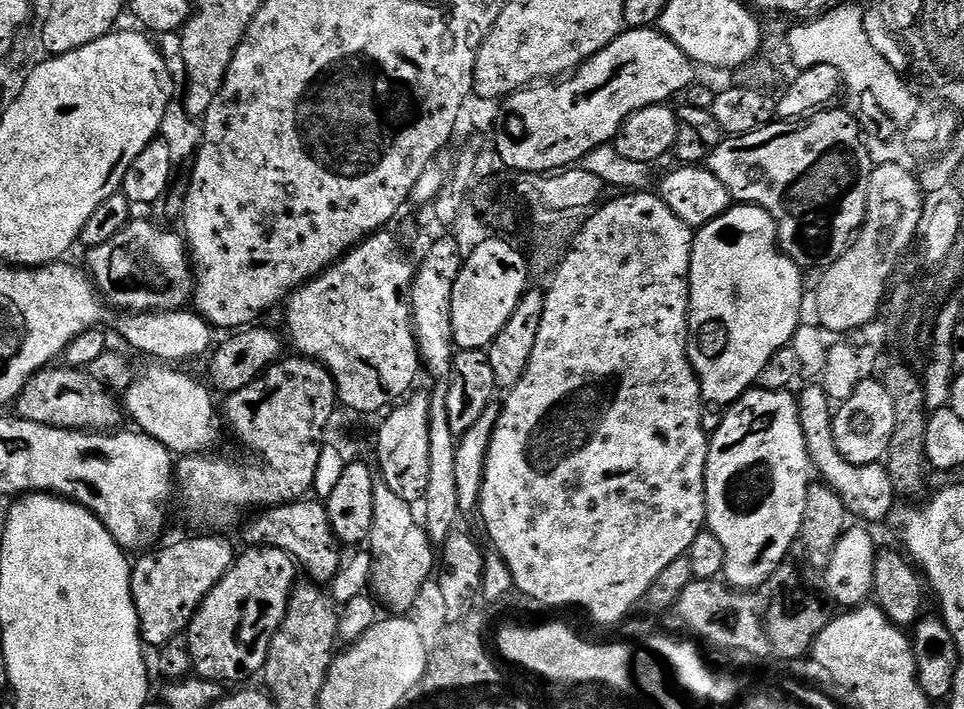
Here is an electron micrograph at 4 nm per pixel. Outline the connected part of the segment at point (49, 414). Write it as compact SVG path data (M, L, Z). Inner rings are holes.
M49 366L22 389L14 402L15 415L22 420L55 428L74 428L78 432L108 432L121 427L122 408L87 371L79 367ZM88 373L88 376L87 374ZM104 391L104 392L103 392Z

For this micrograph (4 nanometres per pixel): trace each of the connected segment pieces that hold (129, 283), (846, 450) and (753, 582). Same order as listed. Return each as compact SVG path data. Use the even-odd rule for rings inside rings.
M136 220L105 244L90 249L86 268L101 297L121 313L183 309L194 292L194 272L184 238L163 232L148 220Z
M861 379L850 398L838 404L832 418L834 446L851 464L879 464L885 459L894 431L893 400L879 379Z
M756 386L745 392L725 412L728 413L725 414L724 421L720 424L720 433L714 436L715 444L710 452L711 463L715 467L717 464L720 467L720 472L710 470L706 474L706 510L708 511L706 528L707 531L712 532L714 538L718 538L718 541L722 544L722 550L725 552L722 576L727 584L732 588L739 588L741 590L757 590L756 588L762 587L779 570L780 563L787 558L788 551L792 548L792 543L795 545L801 539L804 515L806 514L807 492L808 488L814 483L814 469L812 467L812 459L808 456L804 427L800 421L800 401L791 391L775 392L774 390L766 390Z

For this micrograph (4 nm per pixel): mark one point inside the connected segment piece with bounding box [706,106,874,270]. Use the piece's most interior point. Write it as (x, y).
(816, 175)

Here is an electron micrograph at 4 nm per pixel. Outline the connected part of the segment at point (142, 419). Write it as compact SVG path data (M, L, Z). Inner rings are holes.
M156 366L156 367L160 368L150 369L149 372L145 374L145 376L138 377L137 380L134 381L133 384L129 386L128 393L125 394L124 400L122 396L123 411L127 413L127 415L128 412L130 415L132 415L132 420L134 423L136 423L133 425L135 425L135 427L139 429L139 431L145 432L145 434L147 434L148 436L153 436L153 438L155 438L158 442L162 442L164 445L166 445L166 447L168 447L169 452L173 454L179 454L181 457L186 457L186 456L191 456L193 454L211 453L213 449L215 449L212 447L214 447L215 444L218 443L220 440L220 424L222 428L222 420L221 417L218 415L217 405L216 408L214 405L212 405L213 393L210 391L209 385L204 382L201 382L201 384L199 384L199 382L194 380L192 377L186 376L182 372L175 372L175 370L177 370L175 367L172 366Z

